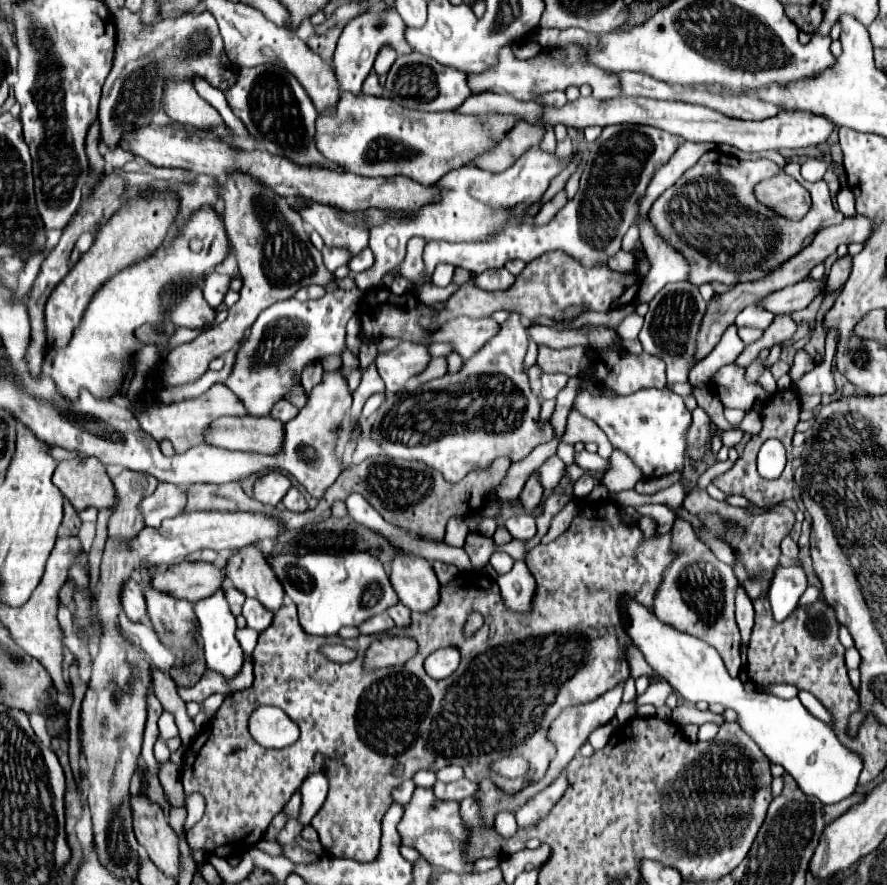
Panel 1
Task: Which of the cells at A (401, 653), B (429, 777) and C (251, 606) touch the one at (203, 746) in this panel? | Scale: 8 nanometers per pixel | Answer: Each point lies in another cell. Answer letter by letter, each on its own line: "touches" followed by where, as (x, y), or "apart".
A: touches (393, 665)
B: touches (422, 769)
C: touches (268, 625)

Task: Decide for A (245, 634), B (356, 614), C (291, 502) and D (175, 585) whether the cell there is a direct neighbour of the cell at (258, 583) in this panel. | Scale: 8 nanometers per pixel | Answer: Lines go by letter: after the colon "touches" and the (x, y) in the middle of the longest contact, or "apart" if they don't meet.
A: apart
B: touches (274, 572)
C: apart
D: touches (224, 575)

